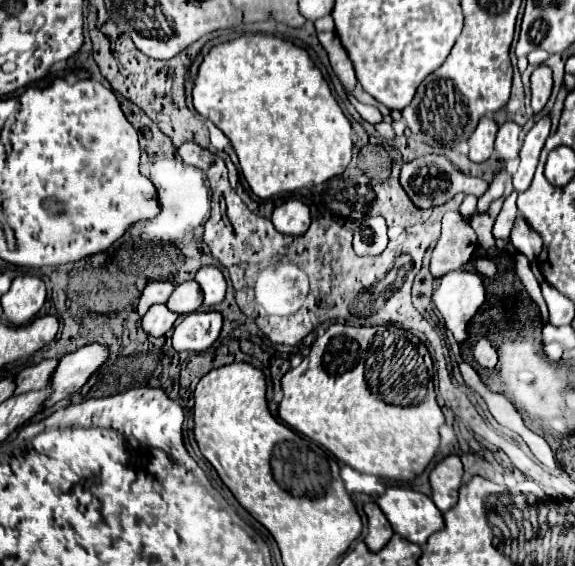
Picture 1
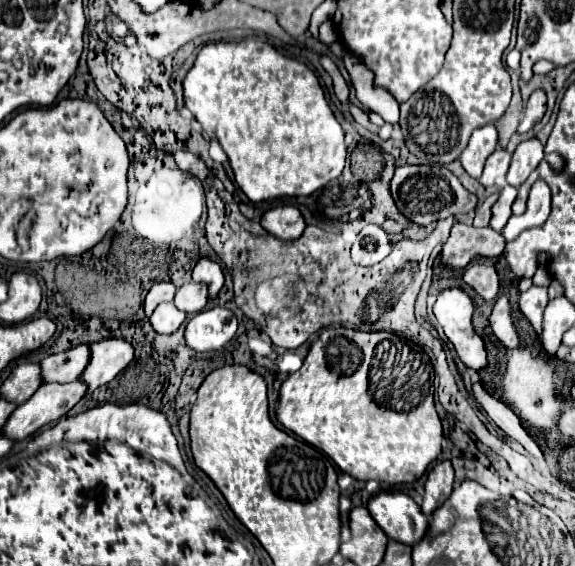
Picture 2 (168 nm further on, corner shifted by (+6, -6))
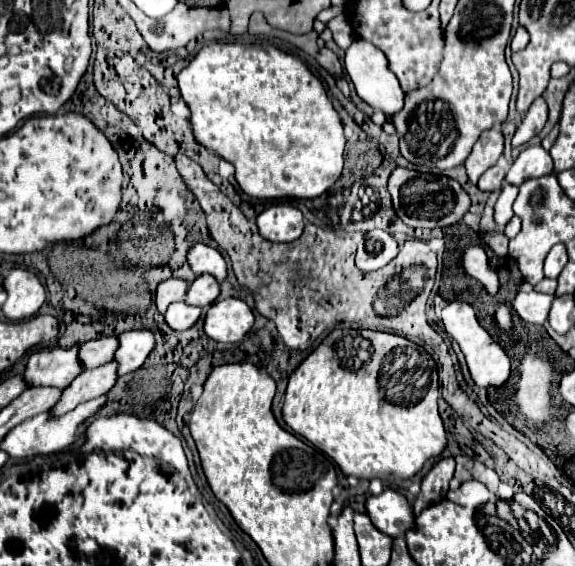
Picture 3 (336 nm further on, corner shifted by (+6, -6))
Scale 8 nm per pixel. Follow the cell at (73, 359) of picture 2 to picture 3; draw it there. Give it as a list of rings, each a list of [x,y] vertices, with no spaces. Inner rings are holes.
[[[106,336],[106,338],[84,342],[82,362],[86,362],[86,370],[94,366],[102,366],[114,358],[116,350],[118,350],[118,336]]]

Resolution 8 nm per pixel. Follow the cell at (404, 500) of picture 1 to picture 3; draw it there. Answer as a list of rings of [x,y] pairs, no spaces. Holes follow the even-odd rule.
[[[392,488],[384,490],[380,496],[370,496],[366,500],[366,514],[380,532],[390,534],[392,538],[414,526],[414,514],[410,504],[400,492]]]

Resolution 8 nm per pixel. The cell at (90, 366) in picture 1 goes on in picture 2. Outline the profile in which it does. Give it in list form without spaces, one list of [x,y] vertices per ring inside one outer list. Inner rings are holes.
[[[108,338],[90,344],[90,362],[78,378],[88,386],[86,394],[110,382],[118,372],[122,372],[132,362],[132,358],[134,348],[120,338]]]

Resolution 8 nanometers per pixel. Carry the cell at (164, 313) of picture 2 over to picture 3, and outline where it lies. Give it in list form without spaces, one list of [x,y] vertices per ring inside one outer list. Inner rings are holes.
[[[174,302],[168,306],[164,318],[172,330],[188,330],[192,328],[202,314],[202,308],[190,306],[186,302]]]

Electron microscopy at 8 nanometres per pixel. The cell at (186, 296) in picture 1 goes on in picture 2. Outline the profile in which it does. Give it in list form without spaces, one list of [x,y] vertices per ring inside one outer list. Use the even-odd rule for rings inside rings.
[[[188,282],[182,288],[176,290],[174,296],[174,306],[186,314],[196,314],[202,312],[204,306],[208,304],[208,290],[206,284],[196,284]]]

